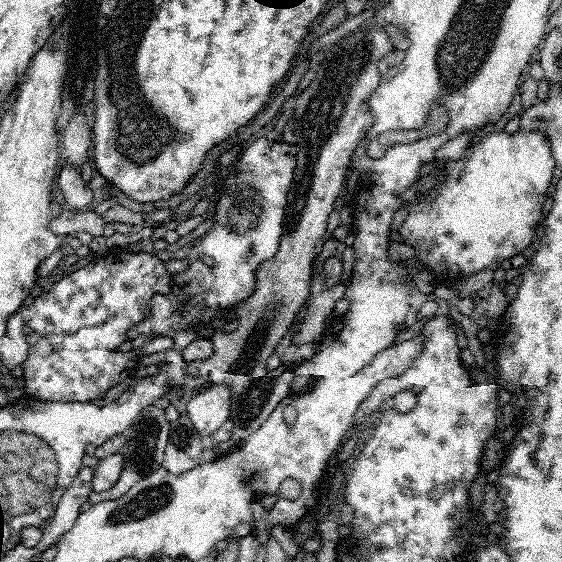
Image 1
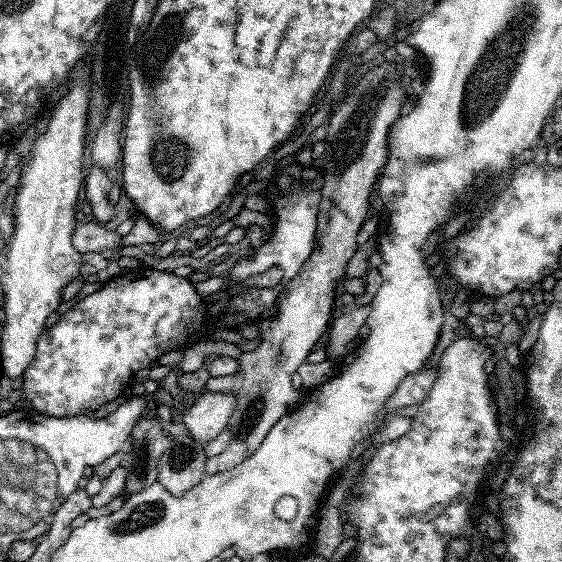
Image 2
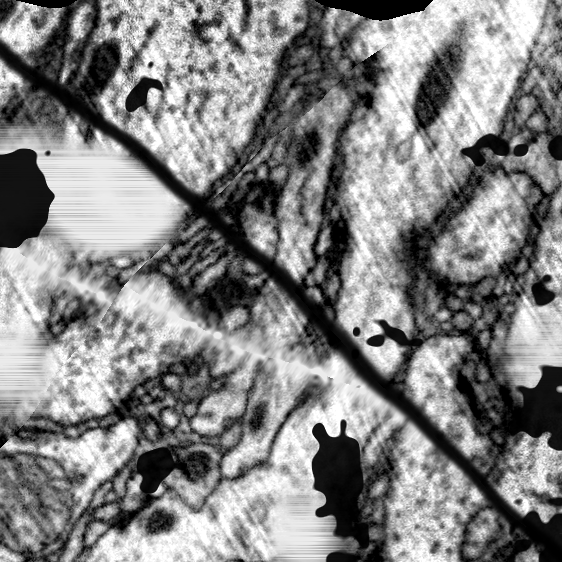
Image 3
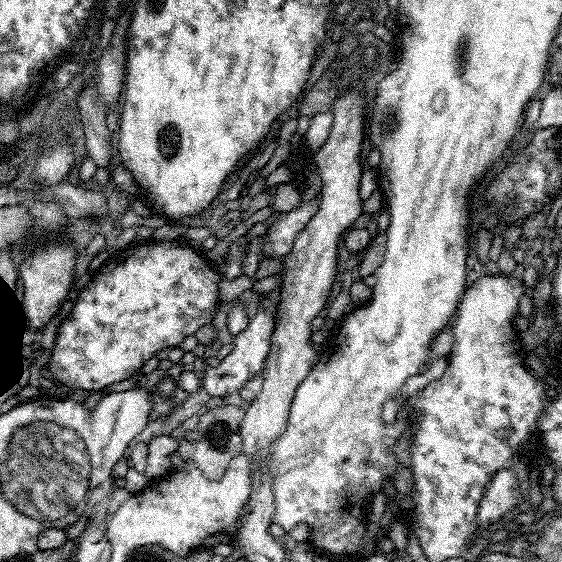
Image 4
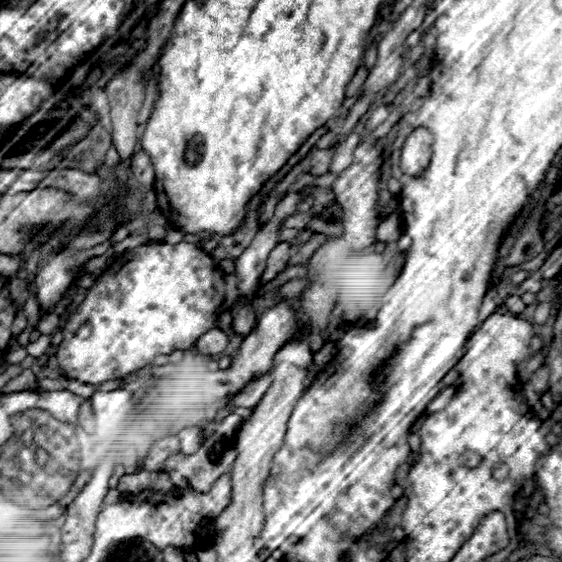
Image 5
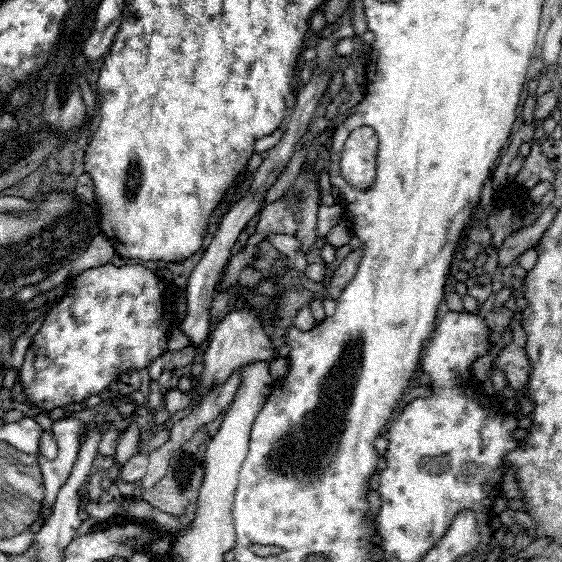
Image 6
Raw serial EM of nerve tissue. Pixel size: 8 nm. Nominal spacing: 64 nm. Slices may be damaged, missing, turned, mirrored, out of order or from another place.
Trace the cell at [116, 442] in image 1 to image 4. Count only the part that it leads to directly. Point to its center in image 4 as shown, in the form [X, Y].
[138, 454]

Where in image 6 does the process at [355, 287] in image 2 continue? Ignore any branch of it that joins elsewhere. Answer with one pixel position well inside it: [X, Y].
[318, 272]

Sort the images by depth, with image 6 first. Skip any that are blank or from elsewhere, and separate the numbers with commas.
6, 5, 4, 3, 2, 1

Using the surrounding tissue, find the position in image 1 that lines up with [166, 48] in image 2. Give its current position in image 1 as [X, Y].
[136, 28]

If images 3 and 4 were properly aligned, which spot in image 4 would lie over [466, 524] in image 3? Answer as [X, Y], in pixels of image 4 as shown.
[482, 485]

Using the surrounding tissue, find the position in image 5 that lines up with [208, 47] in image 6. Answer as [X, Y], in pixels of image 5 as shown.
[274, 31]

